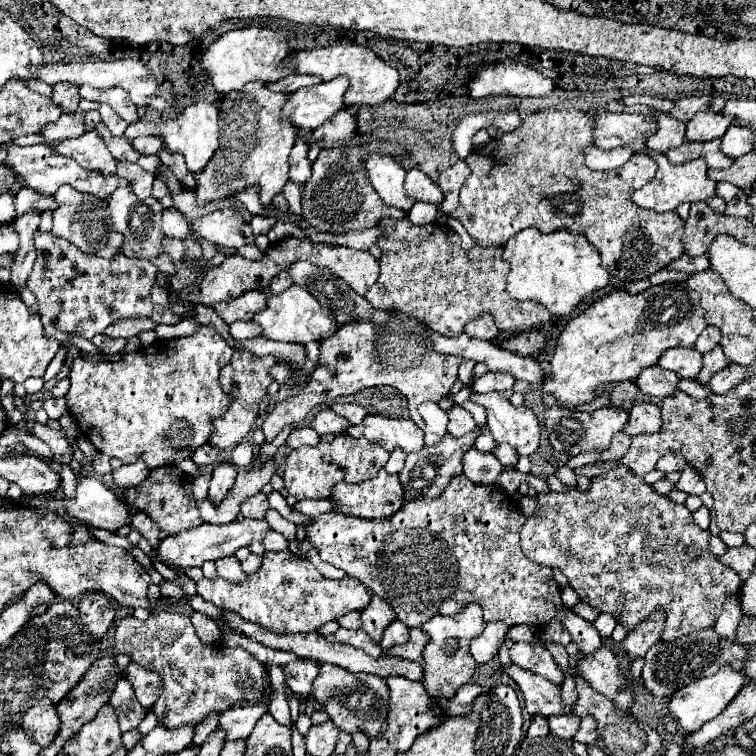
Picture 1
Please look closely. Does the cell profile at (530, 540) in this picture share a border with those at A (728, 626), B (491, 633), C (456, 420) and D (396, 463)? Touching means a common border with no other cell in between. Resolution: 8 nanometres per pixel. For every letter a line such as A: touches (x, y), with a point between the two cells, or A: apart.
A: touches (722, 606)
B: apart
C: apart
D: apart

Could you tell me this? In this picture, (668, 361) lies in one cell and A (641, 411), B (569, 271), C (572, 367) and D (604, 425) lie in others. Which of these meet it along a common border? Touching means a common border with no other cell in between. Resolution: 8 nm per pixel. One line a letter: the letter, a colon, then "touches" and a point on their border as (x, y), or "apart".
A: apart
B: apart
C: touches (673, 347)
D: apart

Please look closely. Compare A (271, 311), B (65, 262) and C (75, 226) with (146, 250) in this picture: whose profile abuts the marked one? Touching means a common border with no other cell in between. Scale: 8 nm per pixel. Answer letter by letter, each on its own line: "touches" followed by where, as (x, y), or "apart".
A: apart
B: touches (141, 259)
C: touches (114, 228)

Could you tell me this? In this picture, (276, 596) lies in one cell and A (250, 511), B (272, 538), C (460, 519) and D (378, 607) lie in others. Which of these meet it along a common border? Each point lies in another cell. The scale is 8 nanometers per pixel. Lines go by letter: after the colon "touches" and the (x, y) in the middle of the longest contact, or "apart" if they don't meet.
A: apart
B: touches (277, 551)
C: touches (361, 582)
D: touches (367, 605)

